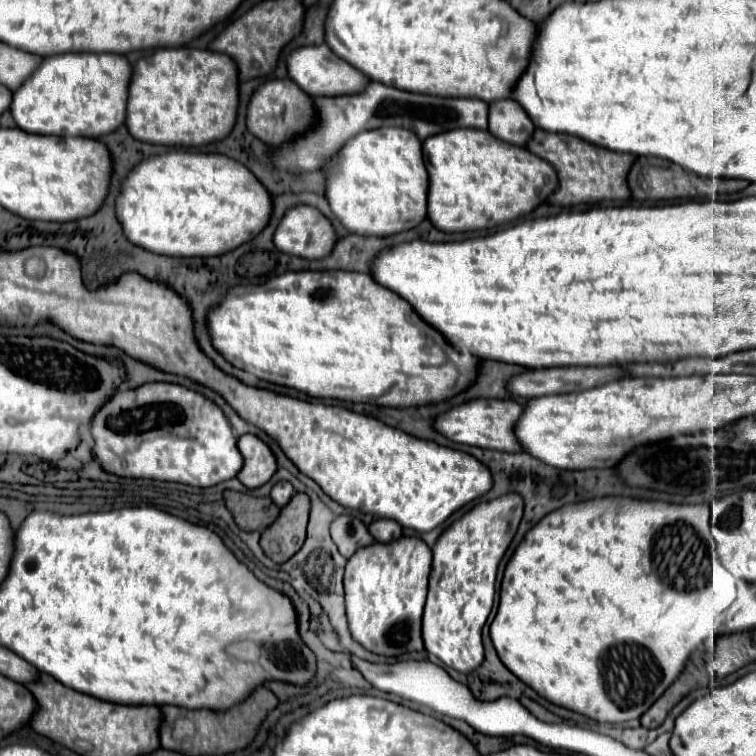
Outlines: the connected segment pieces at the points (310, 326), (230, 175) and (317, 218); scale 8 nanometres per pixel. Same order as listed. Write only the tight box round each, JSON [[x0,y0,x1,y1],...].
[[209,270,481,408],[117,150,273,258],[273,206,337,260]]

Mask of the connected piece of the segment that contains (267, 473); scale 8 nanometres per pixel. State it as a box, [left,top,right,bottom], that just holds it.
[237,434,277,488]

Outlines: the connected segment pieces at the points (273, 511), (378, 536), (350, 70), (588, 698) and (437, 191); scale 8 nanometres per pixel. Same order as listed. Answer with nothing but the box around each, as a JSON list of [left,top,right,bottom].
[[225,490,279,530],[369,520,401,542],[287,44,369,96],[491,496,737,724],[423,128,557,232]]

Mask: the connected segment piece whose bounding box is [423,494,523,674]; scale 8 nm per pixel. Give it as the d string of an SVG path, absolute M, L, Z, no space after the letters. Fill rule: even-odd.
M503 494L465 512L433 544L433 568L423 614L423 642L429 654L435 654L459 672L467 674L483 662L481 630L493 608L497 564L511 544L521 516L521 496Z

